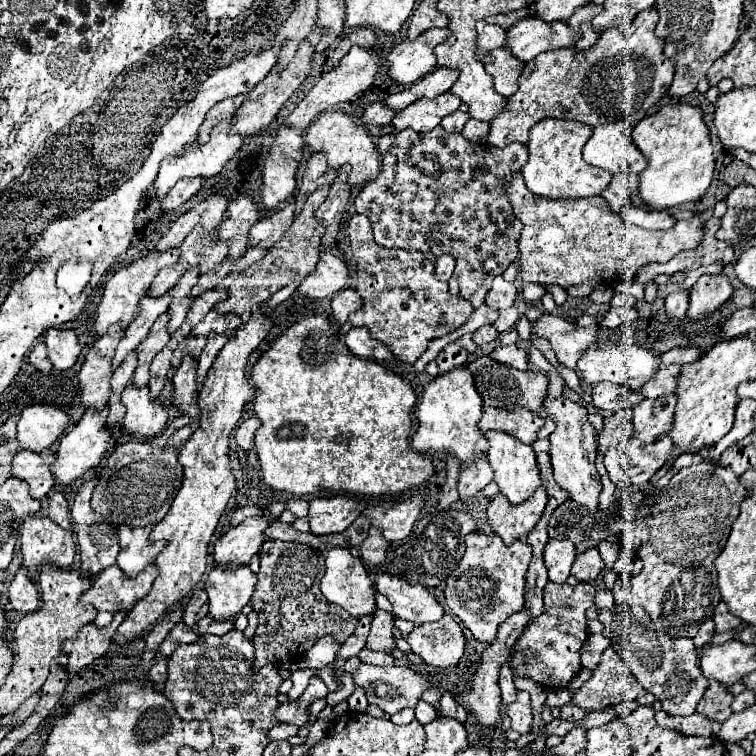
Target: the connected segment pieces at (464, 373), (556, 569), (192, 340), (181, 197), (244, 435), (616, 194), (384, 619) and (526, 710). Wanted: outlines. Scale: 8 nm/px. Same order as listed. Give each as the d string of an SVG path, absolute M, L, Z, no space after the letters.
M467 367L437 375L423 391L415 415L419 419L419 429L411 439L411 447L419 453L443 451L453 455L463 467L473 465L483 453L487 453L489 443L483 433L477 429L479 415L483 413L483 403L473 385L473 375Z
M569 539L561 541L549 541L545 545L545 567L549 571L549 581L553 583L565 583L569 577L569 569L575 559L575 545Z
M197 335L197 337L187 337L183 343L179 343L179 347L173 351L173 359L171 359L171 365L173 367L179 367L181 365L181 359L191 355L193 359L197 359L205 347L205 341L207 337L203 335Z
M199 177L197 179L181 179L181 181L177 181L175 187L167 193L167 197L161 201L161 205L165 209L177 209L179 205L187 203L193 195L199 193L201 183L203 183L203 179L199 179Z
M249 417L247 421L243 421L241 425L239 425L239 429L235 431L235 439L237 439L237 443L239 443L239 447L241 449L251 449L251 445L253 445L253 437L255 437L255 431L261 427L261 421L257 419L257 417Z
M617 173L617 175L613 175L613 181L601 193L601 197L607 201L611 211L619 213L627 205L629 195L633 195L637 191L637 183L639 183L639 179L635 173Z
M375 609L373 621L371 621L371 633L367 639L369 649L373 651L391 651L395 645L395 637L393 637L393 617L383 611L383 609Z
M519 691L517 695L517 701L507 707L507 715L511 719L511 727L521 733L521 735L527 735L533 727L533 709L531 709L531 699L529 699L529 693L527 691Z

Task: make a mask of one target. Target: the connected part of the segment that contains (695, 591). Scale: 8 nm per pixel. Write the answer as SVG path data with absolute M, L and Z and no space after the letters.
M715 461L697 463L687 467L687 471L673 475L667 487L663 487L663 491L657 495L649 515L635 527L635 551L643 561L643 569L631 579L631 583L615 583L615 603L629 607L641 605L649 613L657 633L665 633L669 637L693 637L721 601L713 561L719 557L721 547L729 537L731 525L739 517L739 505L745 497L747 489L739 483L731 467L723 467Z

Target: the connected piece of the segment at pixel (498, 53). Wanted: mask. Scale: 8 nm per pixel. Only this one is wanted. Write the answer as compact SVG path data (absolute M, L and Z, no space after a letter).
M507 47L495 49L489 53L491 63L485 63L485 71L493 77L495 81L495 91L503 97L511 97L517 91L517 77L523 69L523 63L507 51Z

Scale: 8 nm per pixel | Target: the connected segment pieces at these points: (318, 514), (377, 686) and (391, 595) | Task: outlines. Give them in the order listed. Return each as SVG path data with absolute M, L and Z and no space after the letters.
M349 495L315 497L309 503L309 525L313 535L329 535L345 531L363 511L363 503Z
M361 663L353 673L353 683L365 689L369 703L379 705L389 715L405 707L415 707L423 689L429 687L429 681L421 673L405 665L375 667Z
M377 573L375 587L389 599L393 605L393 615L399 619L423 625L429 621L439 621L445 615L435 595L425 587L409 585L407 581L389 573Z

